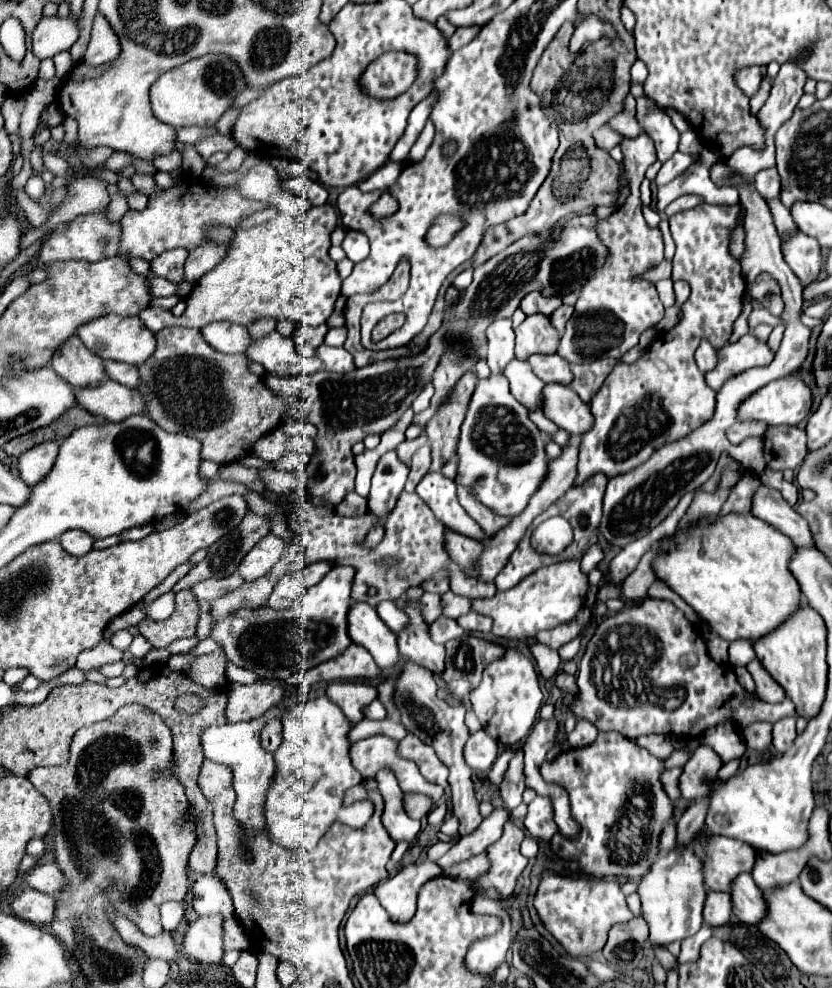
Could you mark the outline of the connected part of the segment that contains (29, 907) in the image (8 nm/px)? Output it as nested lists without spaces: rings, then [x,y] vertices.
[[[25,888],[11,904],[13,912],[33,924],[49,924],[55,918],[55,898],[33,888]]]

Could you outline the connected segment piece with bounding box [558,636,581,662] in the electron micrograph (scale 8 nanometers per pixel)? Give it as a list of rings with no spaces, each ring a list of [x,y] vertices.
[[[578,636],[571,642],[561,647],[561,650],[559,650],[558,652],[563,662],[567,662],[567,660],[573,660],[573,658],[577,655],[577,652],[579,652],[580,650],[580,641],[581,637]]]

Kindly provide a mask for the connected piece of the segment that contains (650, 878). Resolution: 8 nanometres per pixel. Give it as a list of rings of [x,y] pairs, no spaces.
[[[693,844],[685,848],[673,848],[667,856],[659,858],[649,872],[641,878],[637,894],[641,898],[641,914],[649,924],[649,940],[653,946],[667,946],[693,936],[703,924],[705,884],[703,884],[703,862],[695,854]]]

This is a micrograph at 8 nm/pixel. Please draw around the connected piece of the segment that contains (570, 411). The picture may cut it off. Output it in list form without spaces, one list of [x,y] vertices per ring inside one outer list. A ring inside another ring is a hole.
[[[547,384],[543,390],[543,412],[569,434],[585,434],[593,428],[591,408],[567,386]]]

